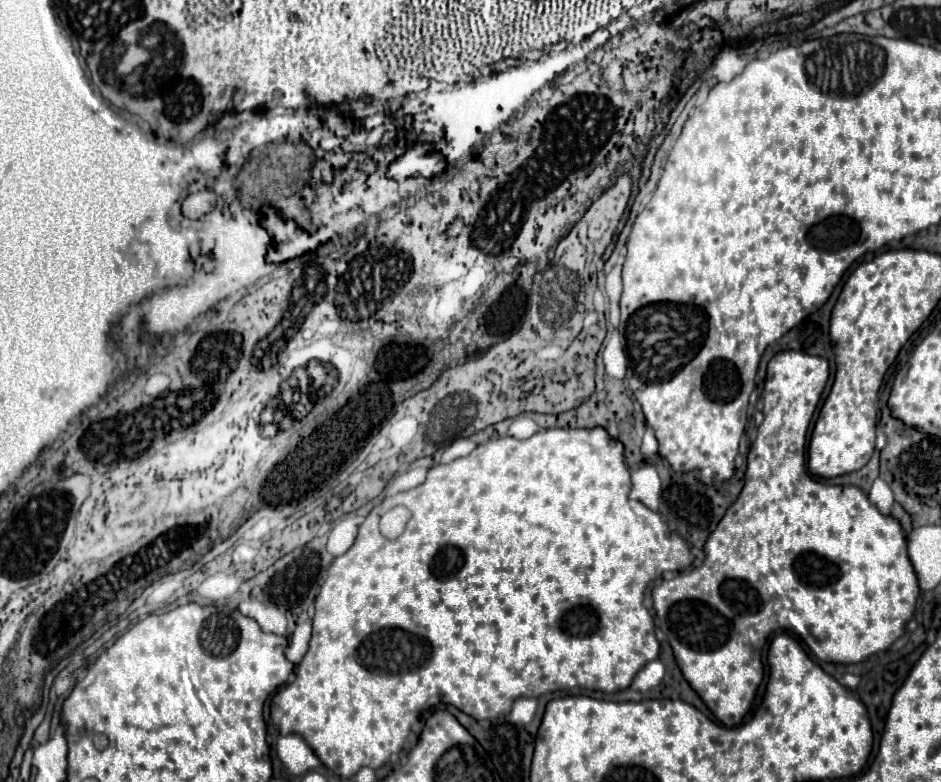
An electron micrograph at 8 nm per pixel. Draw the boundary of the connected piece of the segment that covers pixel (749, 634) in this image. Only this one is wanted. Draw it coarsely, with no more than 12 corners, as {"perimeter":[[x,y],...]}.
{"perimeter":[[828,360],[768,362],[746,482],[652,588],[738,726],[762,646],[852,664],[906,632],[906,538],[806,470]]}

